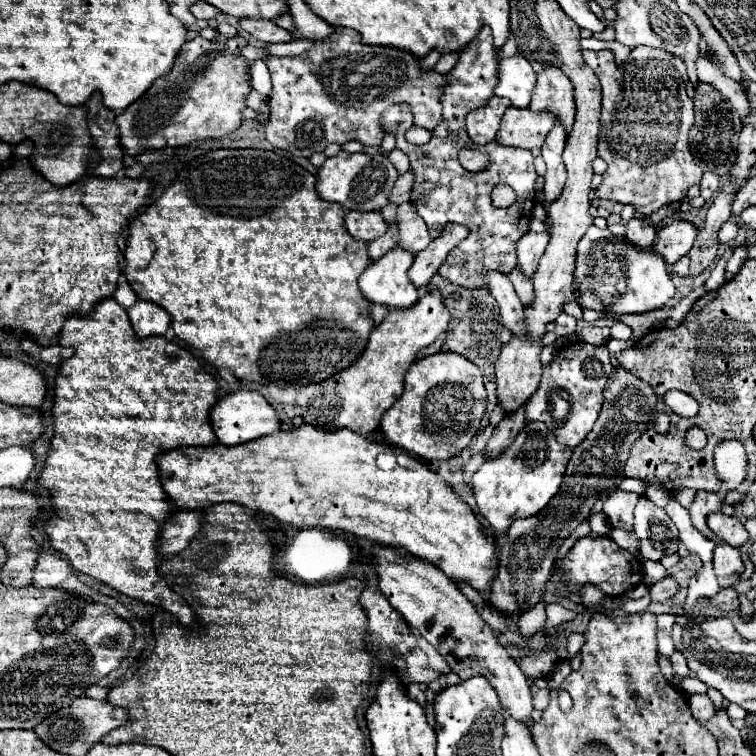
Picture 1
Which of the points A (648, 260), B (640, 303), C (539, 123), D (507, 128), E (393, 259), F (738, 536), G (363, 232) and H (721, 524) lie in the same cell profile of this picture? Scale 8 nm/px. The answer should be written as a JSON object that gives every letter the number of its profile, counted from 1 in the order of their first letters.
{"A":1,"B":1,"C":2,"D":2,"E":3,"F":4,"G":5,"H":4}

